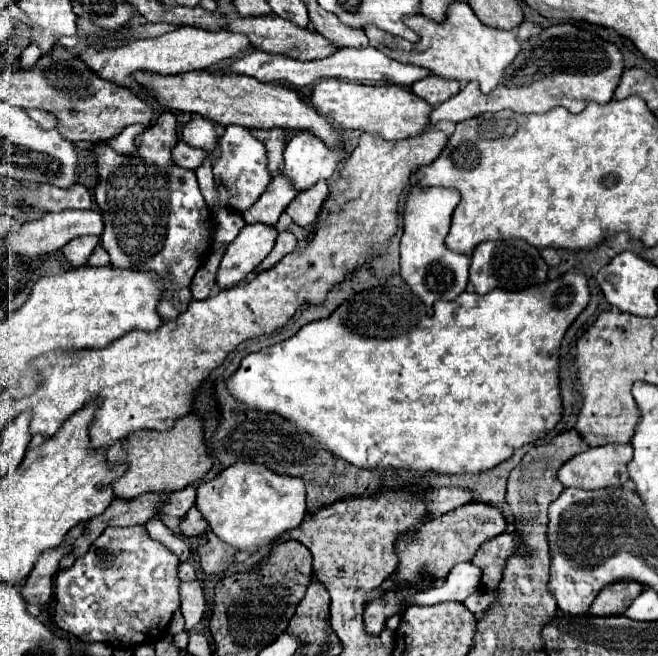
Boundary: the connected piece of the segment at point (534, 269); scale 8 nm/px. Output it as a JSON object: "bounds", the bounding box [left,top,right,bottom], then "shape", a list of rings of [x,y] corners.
{"bounds":[470,240,548,294],"shape":[[[500,240],[478,244],[470,262],[470,282],[478,294],[486,294],[494,288],[520,292],[548,280],[548,264],[540,252],[524,240]]]}

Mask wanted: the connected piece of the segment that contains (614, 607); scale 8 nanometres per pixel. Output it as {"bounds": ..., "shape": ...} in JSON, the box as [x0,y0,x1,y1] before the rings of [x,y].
{"bounds":[588,582,642,616],"shape":[[[616,582],[604,588],[596,600],[592,602],[588,614],[590,616],[616,616],[622,614],[632,600],[642,592],[640,584],[636,582]]]}

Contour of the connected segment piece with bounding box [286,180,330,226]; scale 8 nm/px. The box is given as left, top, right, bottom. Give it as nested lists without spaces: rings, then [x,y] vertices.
[[[324,180],[316,182],[312,188],[300,192],[286,208],[286,214],[298,224],[298,226],[314,226],[320,212],[322,212],[322,206],[328,198],[330,190],[328,190],[328,184]]]

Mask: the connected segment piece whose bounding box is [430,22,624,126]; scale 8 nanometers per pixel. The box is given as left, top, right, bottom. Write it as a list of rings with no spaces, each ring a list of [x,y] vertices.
[[[556,24],[544,28],[538,36],[522,44],[520,56],[512,62],[512,68],[500,82],[500,88],[490,94],[482,94],[476,84],[468,84],[450,100],[442,102],[430,112],[430,124],[436,126],[442,120],[448,122],[464,122],[474,116],[486,112],[498,112],[510,108],[518,114],[530,112],[548,112],[554,106],[564,106],[570,112],[582,112],[588,102],[608,104],[616,86],[620,84],[620,76],[624,72],[622,52],[604,42],[600,36],[584,32],[574,24]]]

